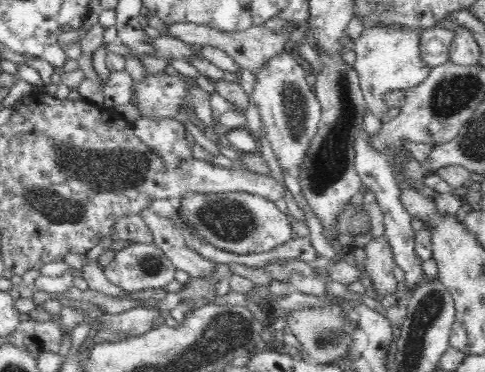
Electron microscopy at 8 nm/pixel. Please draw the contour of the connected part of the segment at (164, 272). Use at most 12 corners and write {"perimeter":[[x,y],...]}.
{"perimeter":[[151,242],[131,244],[103,269],[131,293],[165,288],[174,263]]}

